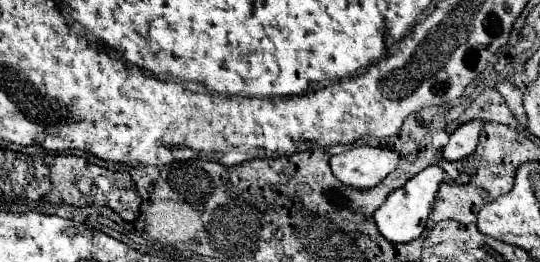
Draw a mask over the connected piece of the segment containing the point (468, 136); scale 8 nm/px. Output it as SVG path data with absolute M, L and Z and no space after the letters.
M468 122L462 124L456 132L450 134L450 142L444 146L442 156L448 162L458 162L464 160L466 156L470 156L478 144L478 136L480 136L480 128L482 122Z

